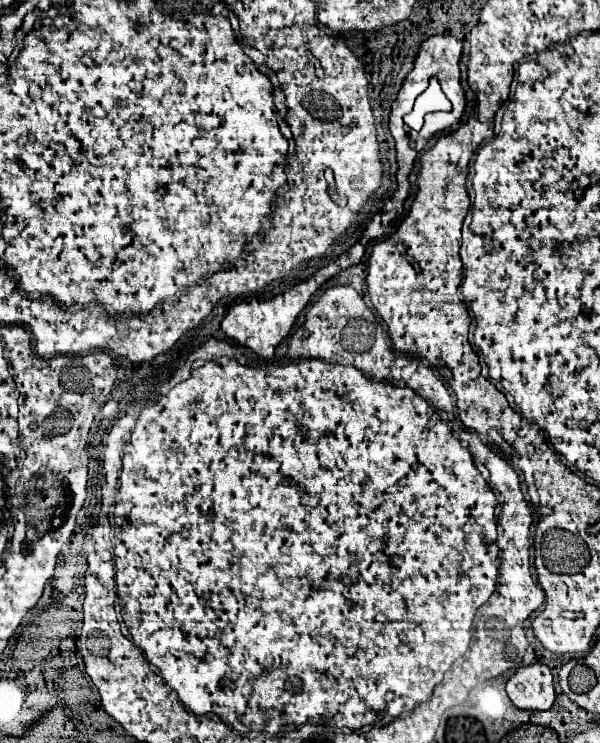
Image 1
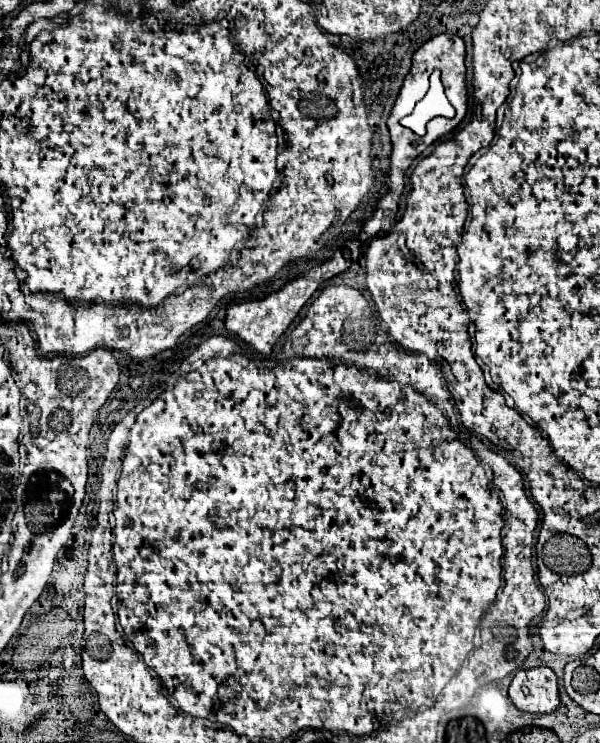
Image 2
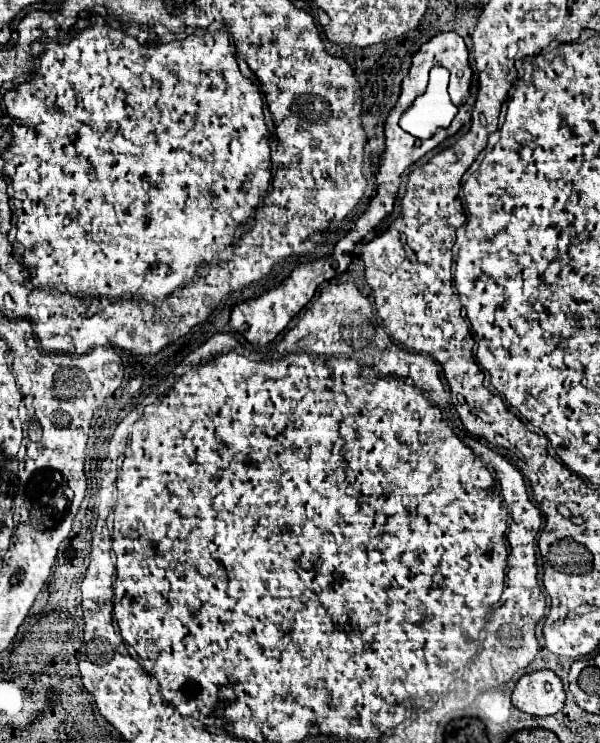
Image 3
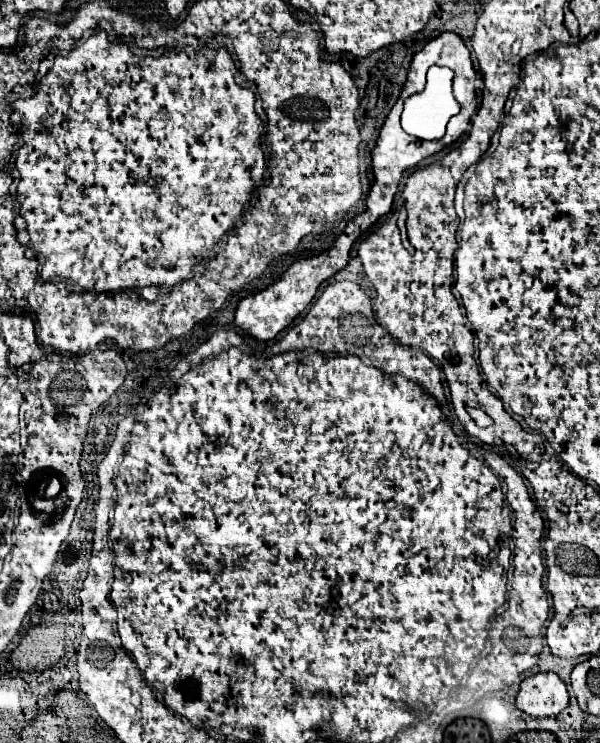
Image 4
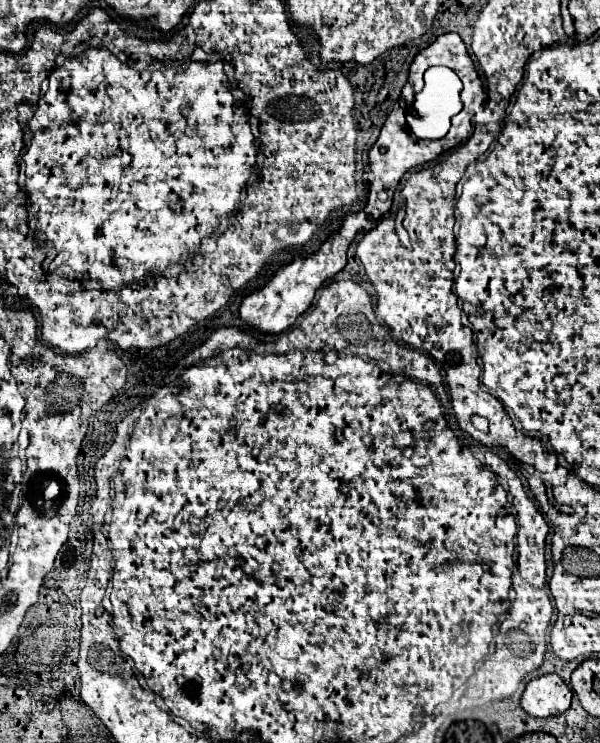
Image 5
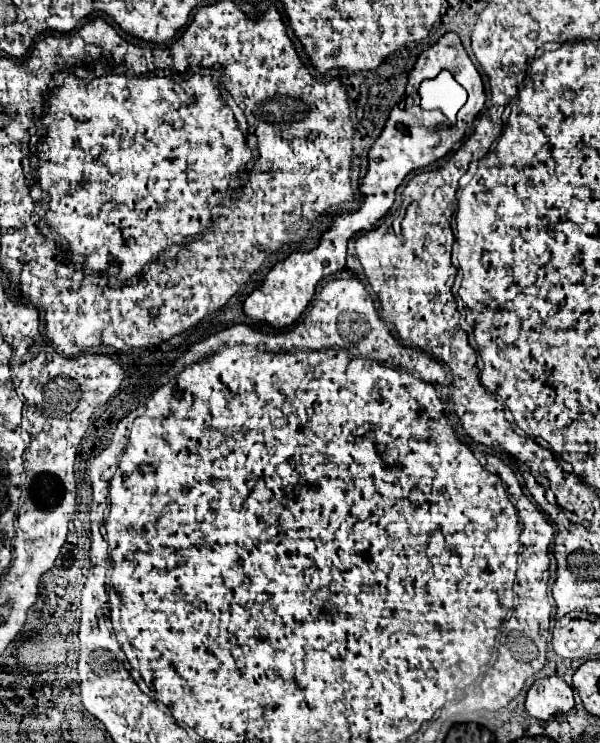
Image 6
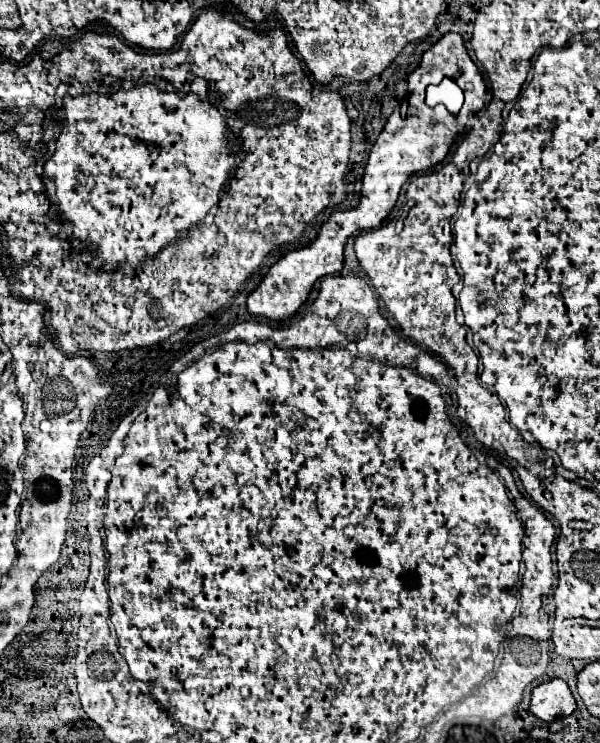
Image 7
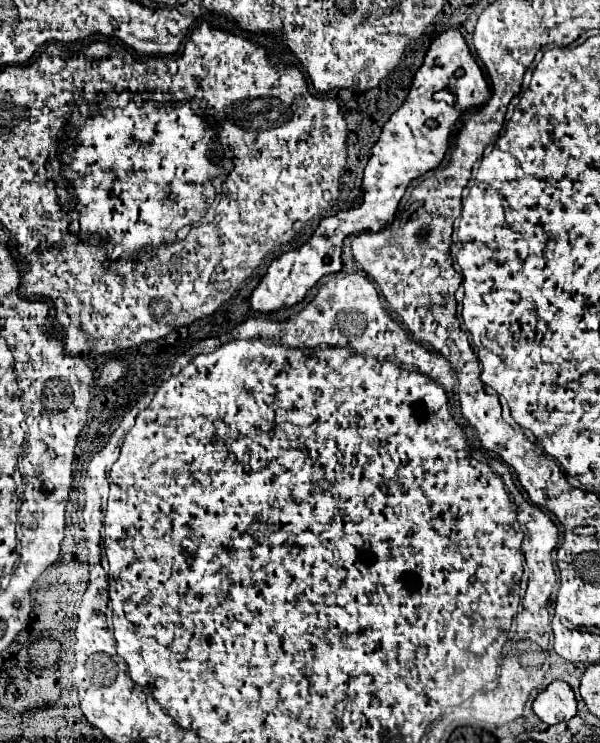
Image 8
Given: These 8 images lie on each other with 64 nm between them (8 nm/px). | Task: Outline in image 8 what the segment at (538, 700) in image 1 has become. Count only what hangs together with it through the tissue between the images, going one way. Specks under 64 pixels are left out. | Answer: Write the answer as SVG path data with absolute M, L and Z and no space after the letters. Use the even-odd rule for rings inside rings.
M552 682L542 692L538 692L534 704L534 714L546 724L558 724L570 720L576 714L576 698L566 682Z

